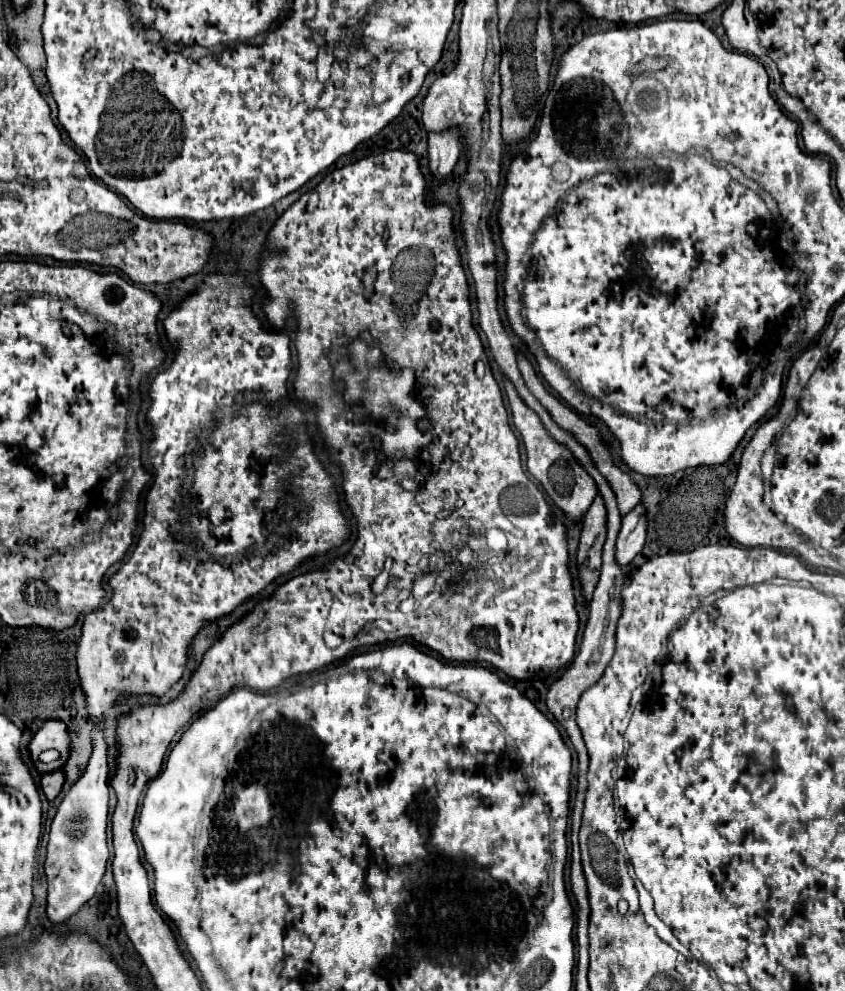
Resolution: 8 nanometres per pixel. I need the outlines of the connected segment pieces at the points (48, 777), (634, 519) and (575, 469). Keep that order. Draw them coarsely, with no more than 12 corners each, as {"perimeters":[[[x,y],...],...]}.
{"perimeters":[[[63,771],[45,773],[41,789],[49,801],[61,793]],[[643,505],[623,517],[615,561],[627,567],[643,549],[647,519]],[[505,391],[523,439],[527,471],[567,519],[591,507],[595,481],[539,417]]]}

